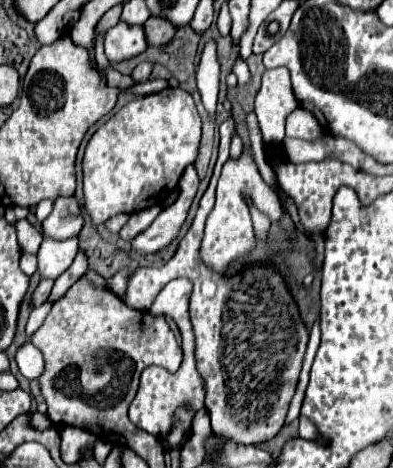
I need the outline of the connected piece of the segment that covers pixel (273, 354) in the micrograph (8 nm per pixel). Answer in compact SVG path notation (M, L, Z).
M234 118L220 124L220 154L208 190L204 192L192 226L178 244L176 254L160 268L138 268L132 272L124 302L138 310L148 310L168 281L184 277L194 284L190 294L190 318L196 336L196 368L206 390L206 410L212 418L212 432L230 436L240 444L270 440L282 428L290 400L296 390L302 356L308 344L308 330L300 320L298 308L288 294L280 274L256 264L240 276L224 278L208 270L200 260L200 240L206 216L212 210L214 190L224 162L228 160Z

